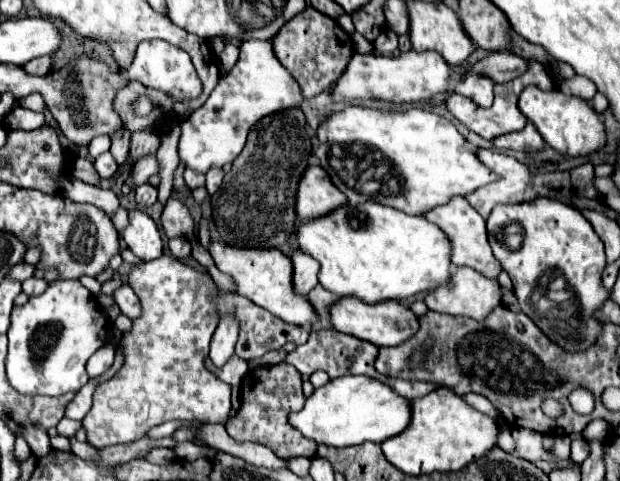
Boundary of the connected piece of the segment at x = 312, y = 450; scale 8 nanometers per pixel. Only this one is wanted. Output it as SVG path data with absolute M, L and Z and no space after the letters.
M284 362L276 366L252 368L242 380L240 398L242 398L240 410L236 412L234 418L226 422L226 430L234 440L268 446L278 458L316 456L316 442L300 436L300 432L296 432L296 428L288 424L288 412L298 412L306 400L302 394L302 376L300 372L296 372L296 368Z

